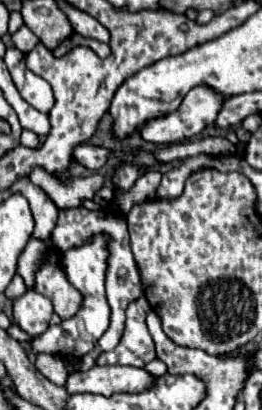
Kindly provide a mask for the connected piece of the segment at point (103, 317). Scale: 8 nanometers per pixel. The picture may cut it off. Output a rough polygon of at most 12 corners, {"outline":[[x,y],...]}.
{"outline":[[106,233],[62,253],[80,311],[32,339],[34,353],[84,357],[110,327]]}

